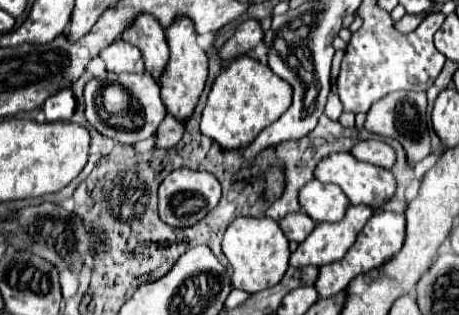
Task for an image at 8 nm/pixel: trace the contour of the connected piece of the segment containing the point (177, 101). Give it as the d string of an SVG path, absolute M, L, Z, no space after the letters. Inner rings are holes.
M177 17L167 29L167 45L171 51L171 57L159 77L159 85L161 85L161 99L167 105L169 113L175 113L179 119L189 119L199 95L205 87L205 79L207 79L207 55L205 51L197 45L197 33L195 27L191 23L191 19L187 17Z

